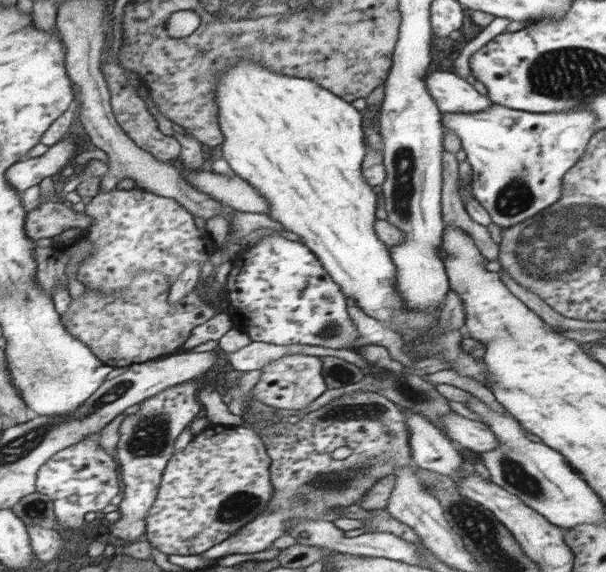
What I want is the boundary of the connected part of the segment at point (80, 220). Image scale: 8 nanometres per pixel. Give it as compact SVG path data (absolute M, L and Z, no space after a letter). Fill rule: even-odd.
M48 201L42 202L34 211L28 212L26 230L33 241L42 238L52 239L53 236L68 232L69 229L79 229L84 232L91 227L91 224L93 223L93 221L91 221L92 219L92 217L87 215L87 212L74 211L68 203Z

